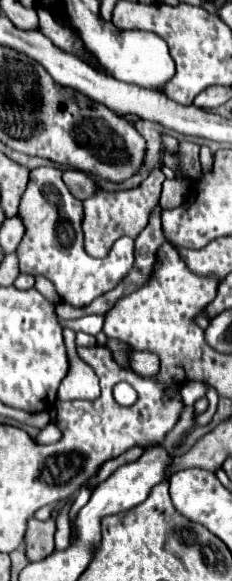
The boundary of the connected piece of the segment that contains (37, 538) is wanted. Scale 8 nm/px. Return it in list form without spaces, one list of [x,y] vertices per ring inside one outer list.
[[[58,502],[50,514],[50,520],[38,522],[36,518],[28,520],[28,530],[26,530],[26,554],[28,558],[42,560],[42,556],[48,556],[54,552],[54,534],[56,534],[56,518],[60,514],[60,508],[66,502]]]

